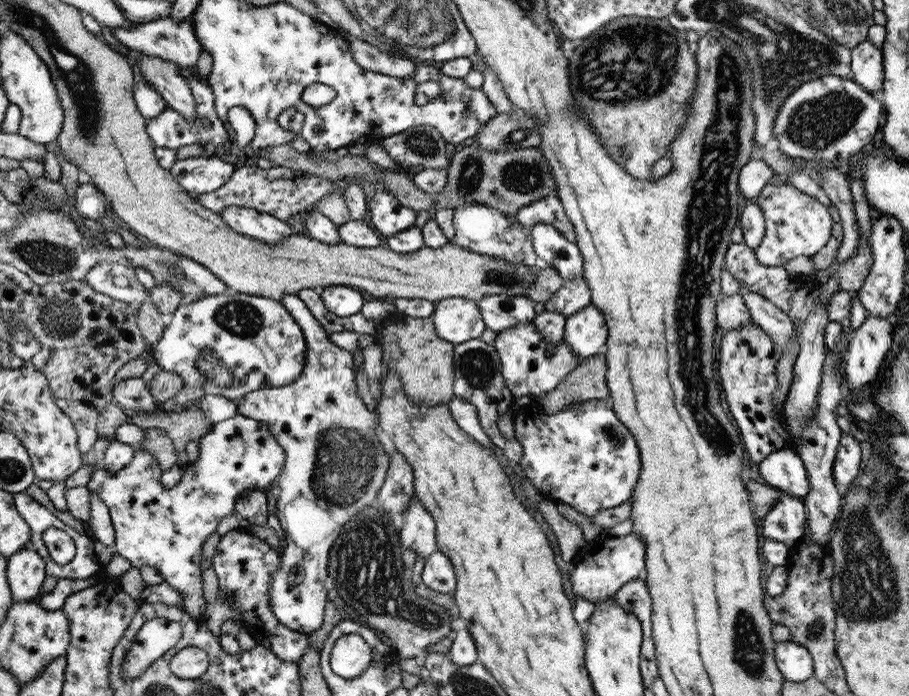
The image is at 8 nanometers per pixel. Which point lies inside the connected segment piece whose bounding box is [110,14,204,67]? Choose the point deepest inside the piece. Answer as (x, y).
(176, 41)

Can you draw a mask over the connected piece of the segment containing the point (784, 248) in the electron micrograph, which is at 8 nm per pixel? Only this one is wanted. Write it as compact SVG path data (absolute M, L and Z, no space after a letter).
M783 179L767 183L755 201L765 218L764 238L755 248L755 257L760 264L782 267L794 257L811 257L830 240L834 222L828 207Z

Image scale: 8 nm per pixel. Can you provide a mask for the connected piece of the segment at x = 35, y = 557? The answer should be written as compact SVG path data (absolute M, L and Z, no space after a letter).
M28 545L8 558L8 580L17 601L37 598L44 578L46 564L33 546Z

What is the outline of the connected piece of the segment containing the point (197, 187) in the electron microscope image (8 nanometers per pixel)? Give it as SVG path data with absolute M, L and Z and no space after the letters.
M192 157L175 160L171 166L171 175L175 177L189 193L207 194L219 190L236 170L232 165L218 157Z

